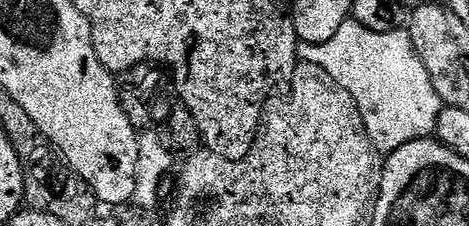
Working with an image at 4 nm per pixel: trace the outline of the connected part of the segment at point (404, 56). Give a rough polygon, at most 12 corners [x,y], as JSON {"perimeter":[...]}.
{"perimeter":[[347,19],[299,44],[370,143],[429,138],[444,106],[405,28]]}

